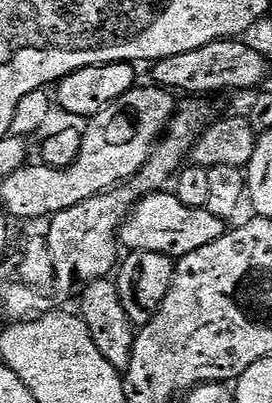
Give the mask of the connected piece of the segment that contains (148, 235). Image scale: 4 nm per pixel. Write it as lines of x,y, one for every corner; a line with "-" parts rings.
156,192
143,195
132,206
130,214
119,225
119,241
128,251
161,252
178,260
189,252
197,252
197,248
205,248
205,244
213,244
213,240
221,240
228,229
224,219
213,216
206,208
189,208
173,192

